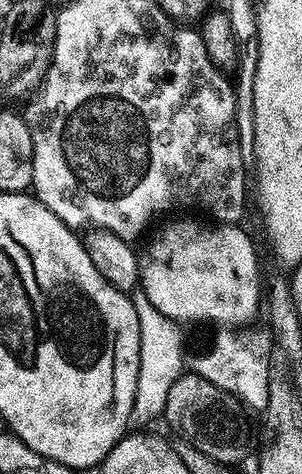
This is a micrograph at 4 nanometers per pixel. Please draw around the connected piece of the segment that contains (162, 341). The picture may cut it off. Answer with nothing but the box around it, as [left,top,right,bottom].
[131,291,186,427]

